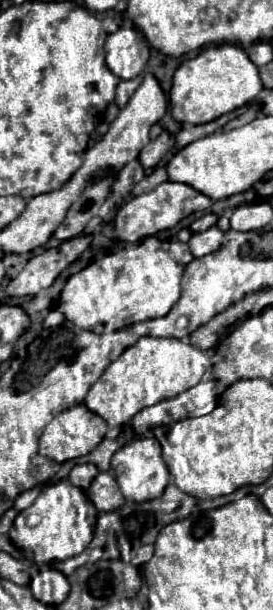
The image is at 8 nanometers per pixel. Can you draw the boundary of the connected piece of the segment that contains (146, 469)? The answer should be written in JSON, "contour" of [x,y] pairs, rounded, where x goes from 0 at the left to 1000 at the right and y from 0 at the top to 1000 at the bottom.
{"contour":[[[487,718],[451,734],[436,734],[414,744],[399,777],[414,777],[414,787],[429,790],[429,803],[443,803],[443,816],[458,816],[465,826],[582,816],[619,793],[619,770],[597,757],[597,741],[568,718]]]}

